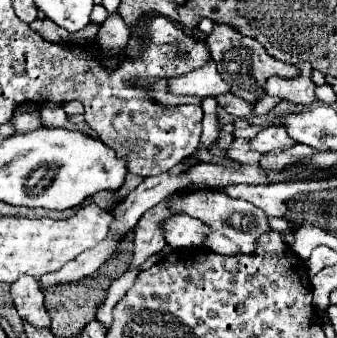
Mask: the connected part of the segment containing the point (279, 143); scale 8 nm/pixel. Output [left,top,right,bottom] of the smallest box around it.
[250,125,296,153]

